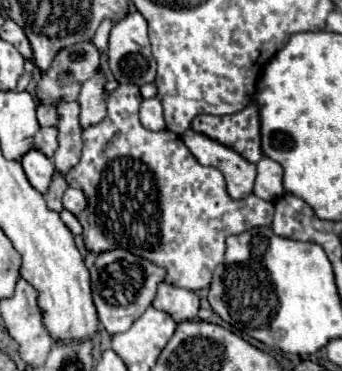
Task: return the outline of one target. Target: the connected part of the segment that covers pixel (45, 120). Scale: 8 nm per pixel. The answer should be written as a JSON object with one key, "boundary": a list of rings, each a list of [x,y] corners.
{"boundary":[[[38,105],[38,123],[40,123],[42,127],[46,127],[46,125],[56,125],[56,123],[58,123],[56,111],[54,111],[52,107]]]}

